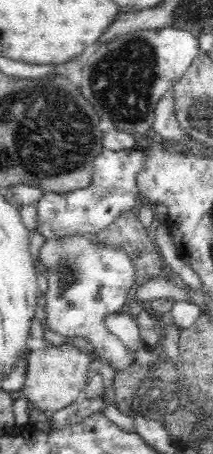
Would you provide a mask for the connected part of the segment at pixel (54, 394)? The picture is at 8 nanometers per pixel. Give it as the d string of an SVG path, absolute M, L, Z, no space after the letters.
M71 344L47 346L47 350L36 349L28 354L25 384L20 395L25 397L37 410L47 415L54 413L75 400L82 399L88 384L87 370L89 370L90 356Z

